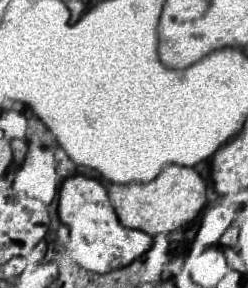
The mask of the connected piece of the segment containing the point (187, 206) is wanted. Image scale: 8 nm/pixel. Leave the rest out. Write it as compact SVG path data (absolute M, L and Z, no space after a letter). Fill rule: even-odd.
M171 164L149 184L107 184L107 192L119 222L127 228L143 230L151 236L179 230L195 220L207 204L207 188L209 184L195 168L179 164Z

